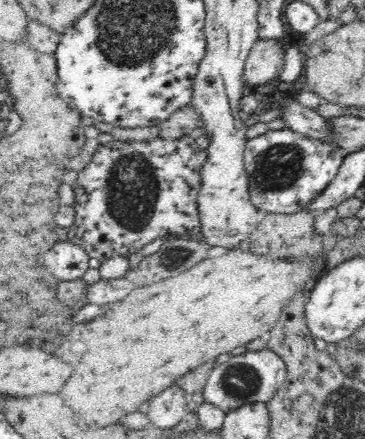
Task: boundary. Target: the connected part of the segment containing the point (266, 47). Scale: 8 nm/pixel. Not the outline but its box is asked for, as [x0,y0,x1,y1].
[243,40,284,84]

